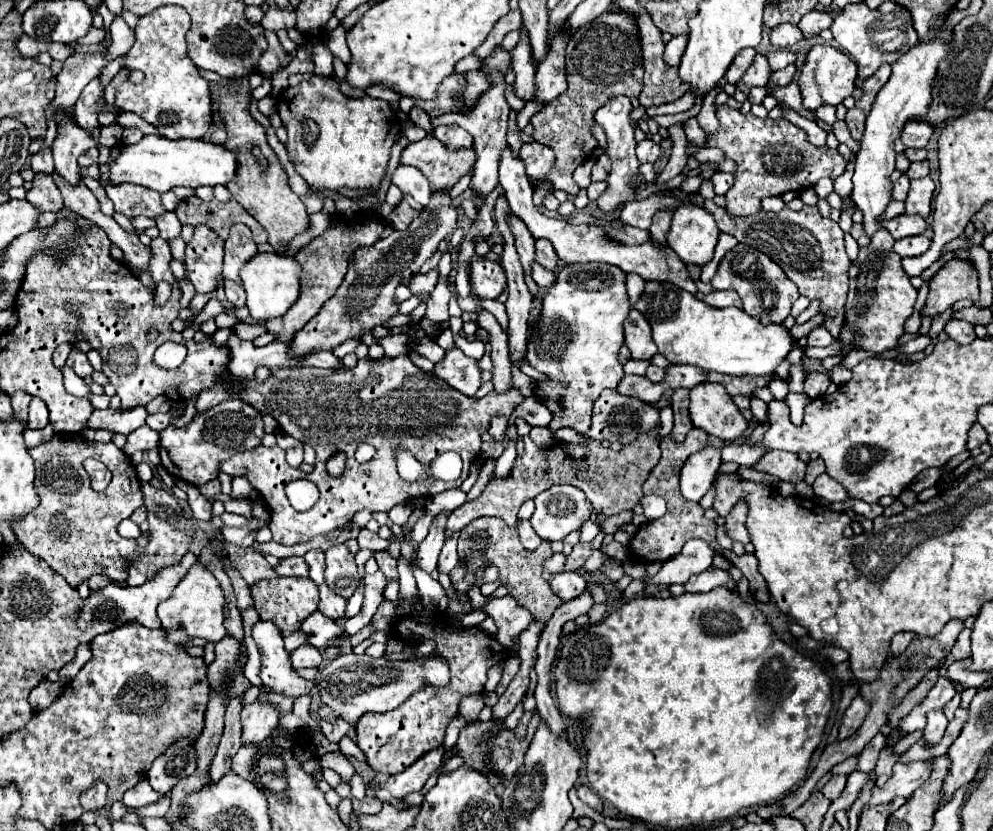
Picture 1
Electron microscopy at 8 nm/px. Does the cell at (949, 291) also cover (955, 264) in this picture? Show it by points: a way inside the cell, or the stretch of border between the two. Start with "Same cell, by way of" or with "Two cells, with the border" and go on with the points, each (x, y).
Same cell, by way of (950, 278)

